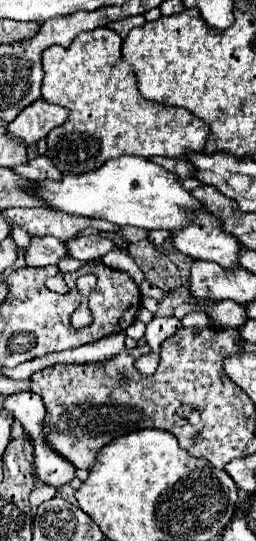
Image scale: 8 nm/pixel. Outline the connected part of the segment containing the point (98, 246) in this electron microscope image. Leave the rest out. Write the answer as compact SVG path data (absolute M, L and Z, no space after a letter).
M94 234L94 236L76 236L70 242L66 242L66 248L72 254L72 258L78 258L78 260L102 258L110 250L120 250L124 254L130 254L128 248L120 248L108 236L100 236L100 234Z

